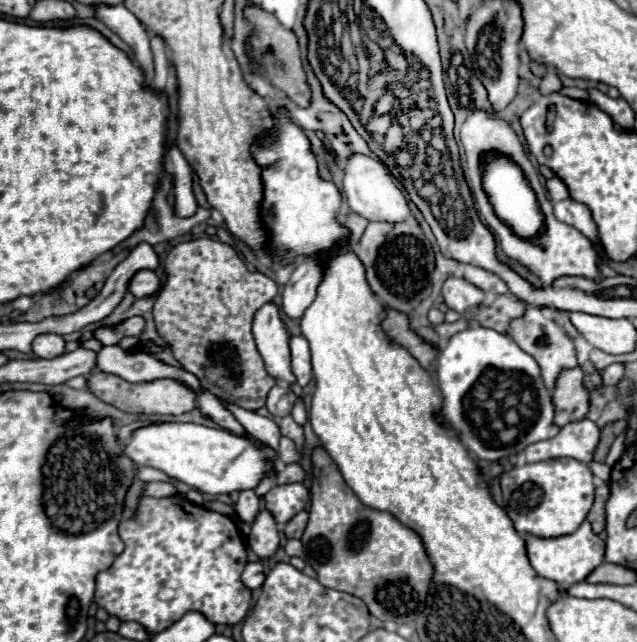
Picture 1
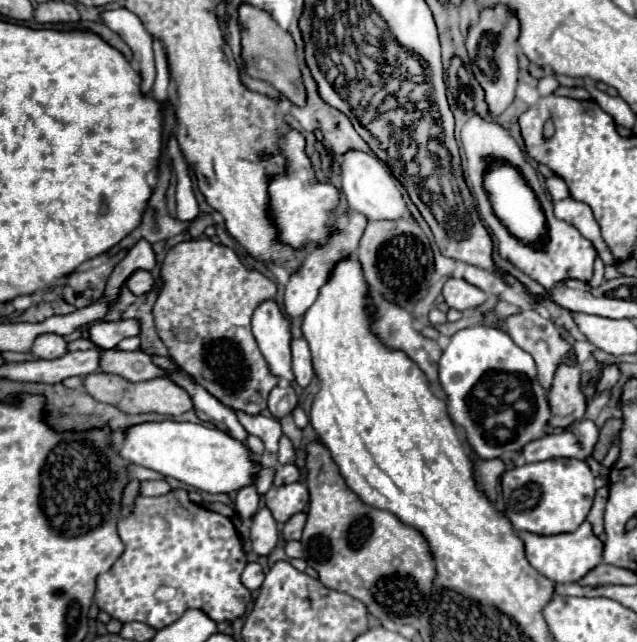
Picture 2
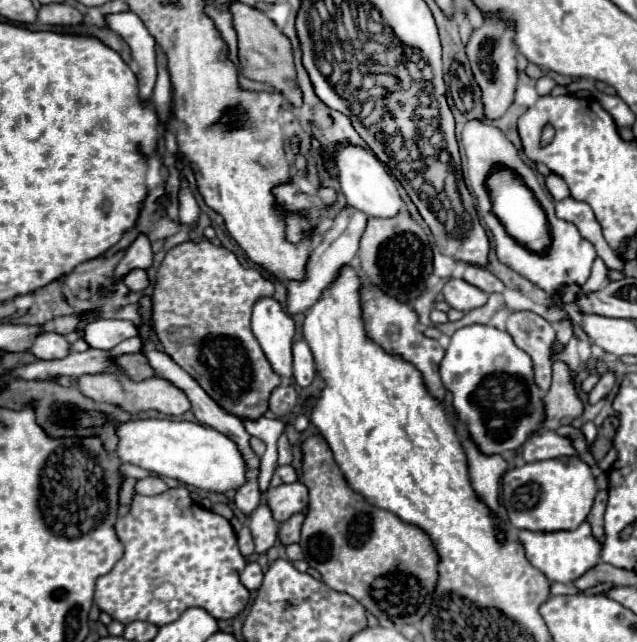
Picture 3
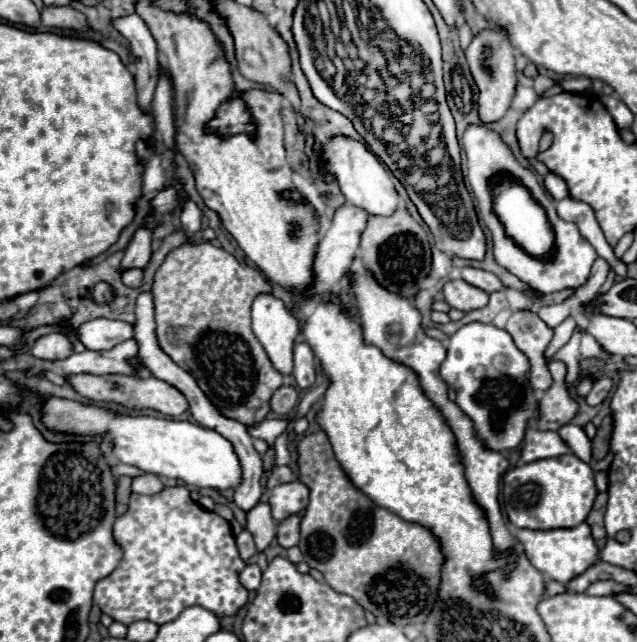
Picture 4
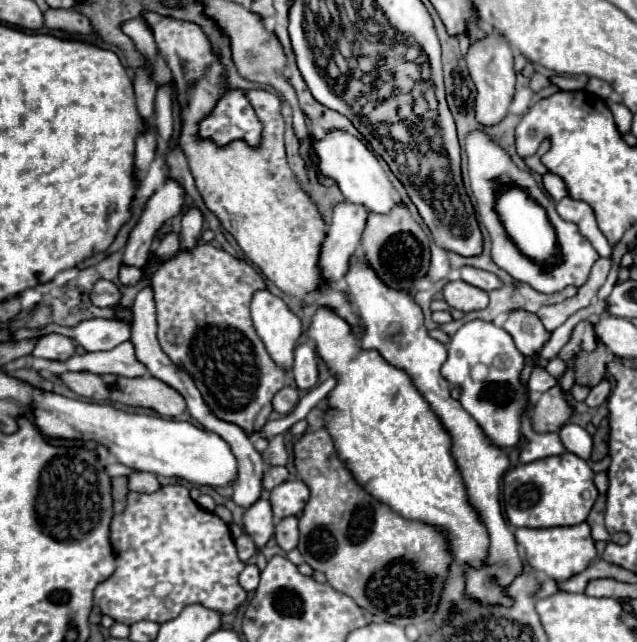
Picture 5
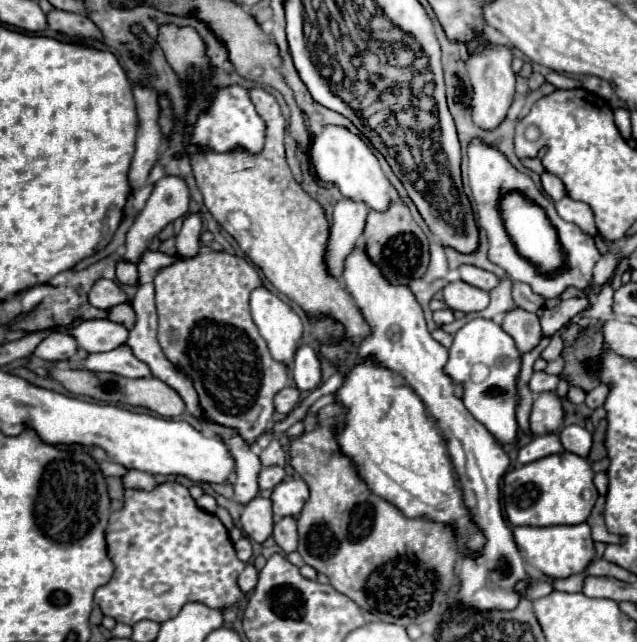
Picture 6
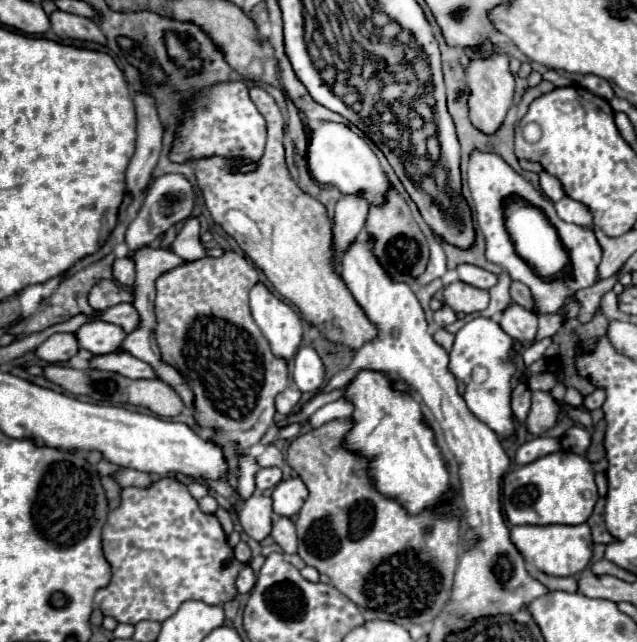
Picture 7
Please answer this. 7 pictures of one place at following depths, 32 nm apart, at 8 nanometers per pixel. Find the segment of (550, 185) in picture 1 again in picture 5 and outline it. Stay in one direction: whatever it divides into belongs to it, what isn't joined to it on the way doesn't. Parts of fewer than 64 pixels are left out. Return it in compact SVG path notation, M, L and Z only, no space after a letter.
M546 172L546 174L542 176L542 184L544 184L544 190L546 190L556 202L562 200L564 196L568 196L568 190L566 190L564 180L560 180L560 176L556 176L556 174Z

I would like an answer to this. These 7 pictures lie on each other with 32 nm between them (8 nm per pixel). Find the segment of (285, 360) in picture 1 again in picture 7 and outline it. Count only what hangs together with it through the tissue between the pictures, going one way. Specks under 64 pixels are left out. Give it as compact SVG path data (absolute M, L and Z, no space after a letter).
M262 282L250 290L252 318L270 342L276 356L290 360L302 342L302 320L282 300L278 300Z

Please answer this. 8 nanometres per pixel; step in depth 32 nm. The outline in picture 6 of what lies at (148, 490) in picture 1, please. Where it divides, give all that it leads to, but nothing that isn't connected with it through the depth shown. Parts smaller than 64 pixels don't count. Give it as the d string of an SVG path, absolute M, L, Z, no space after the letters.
M128 470L122 476L122 484L124 488L138 488L138 490L152 490L156 486L156 480L152 474L148 472L132 472Z

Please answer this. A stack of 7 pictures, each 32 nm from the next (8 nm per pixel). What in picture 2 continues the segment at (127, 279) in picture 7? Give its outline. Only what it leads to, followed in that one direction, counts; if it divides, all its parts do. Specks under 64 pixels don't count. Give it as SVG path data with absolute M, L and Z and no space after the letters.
M136 270L134 274L130 274L130 278L126 280L126 286L134 292L134 294L146 294L152 286L154 286L154 278L150 276L148 270Z

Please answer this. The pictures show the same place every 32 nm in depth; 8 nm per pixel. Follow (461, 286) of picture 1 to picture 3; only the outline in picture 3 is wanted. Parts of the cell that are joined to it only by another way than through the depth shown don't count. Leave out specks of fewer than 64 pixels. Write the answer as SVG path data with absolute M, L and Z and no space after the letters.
M448 280L444 284L442 294L444 294L446 302L450 304L450 308L456 308L462 312L480 308L488 302L488 294L480 292L480 288L468 284L466 280Z

